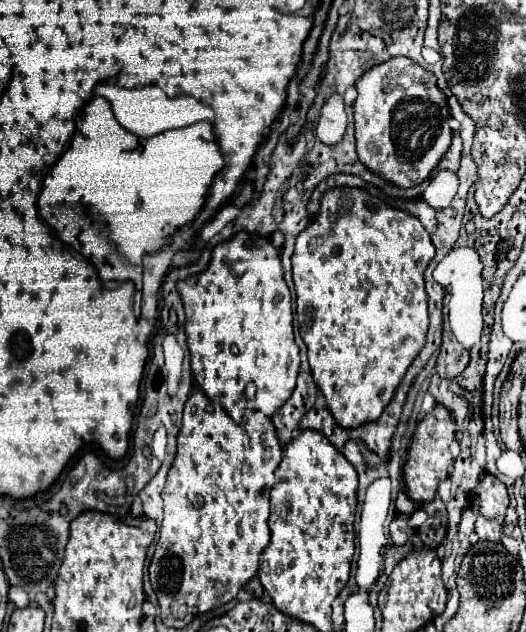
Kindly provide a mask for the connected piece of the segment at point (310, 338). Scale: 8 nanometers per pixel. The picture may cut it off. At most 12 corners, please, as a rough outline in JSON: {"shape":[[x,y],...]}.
{"shape":[[329,190],[293,254],[299,334],[345,430],[429,328],[417,218]]}

